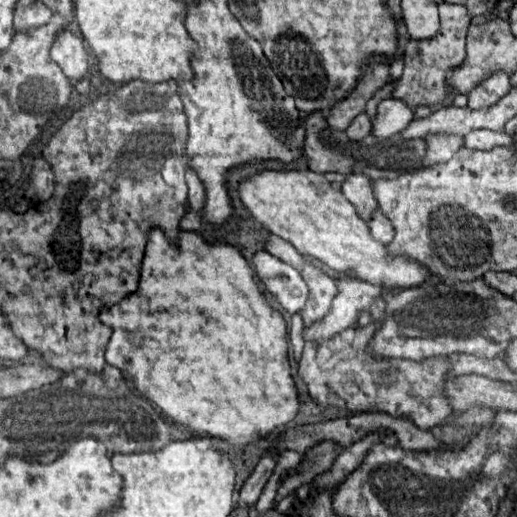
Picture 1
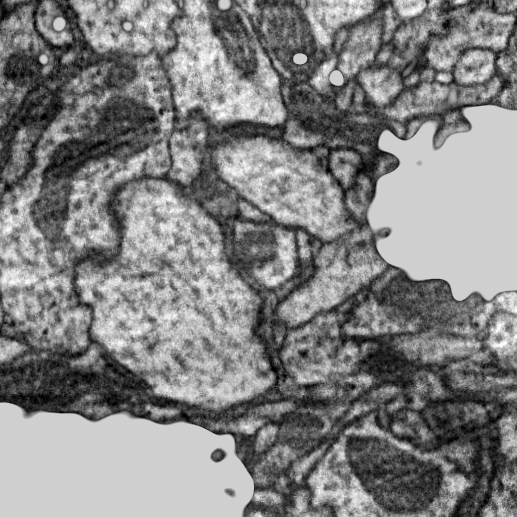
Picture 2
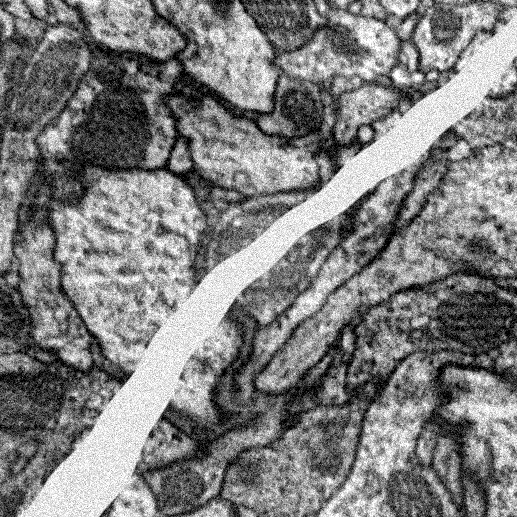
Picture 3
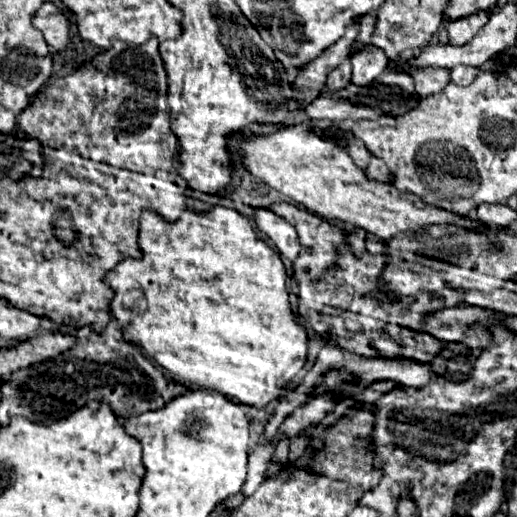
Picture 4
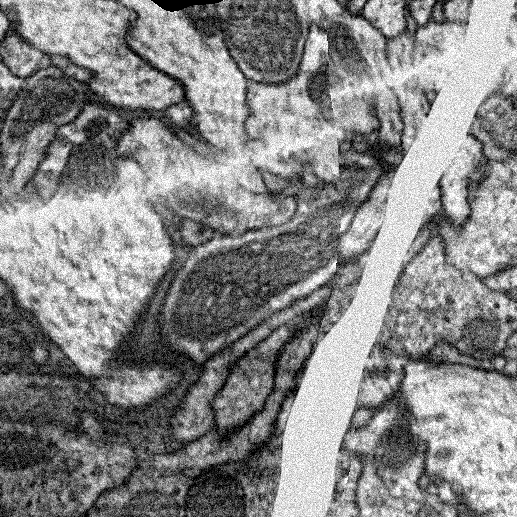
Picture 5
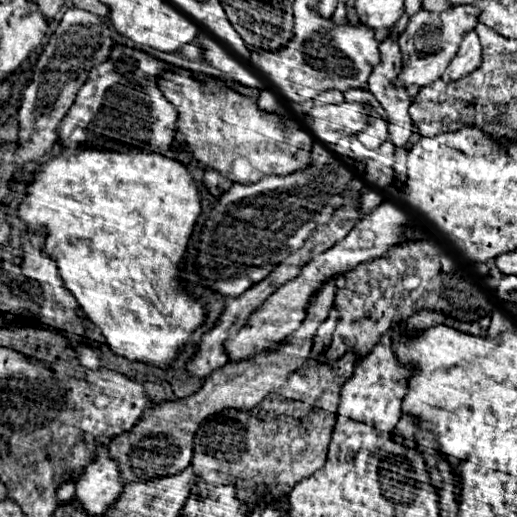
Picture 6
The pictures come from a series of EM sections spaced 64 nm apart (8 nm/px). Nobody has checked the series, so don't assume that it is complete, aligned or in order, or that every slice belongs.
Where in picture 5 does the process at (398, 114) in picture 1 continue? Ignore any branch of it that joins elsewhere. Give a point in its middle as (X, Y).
(337, 55)

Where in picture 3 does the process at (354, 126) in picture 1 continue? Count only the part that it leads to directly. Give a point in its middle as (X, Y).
(343, 85)

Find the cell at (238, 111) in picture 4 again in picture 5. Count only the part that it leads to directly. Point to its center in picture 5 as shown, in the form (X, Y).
(178, 32)

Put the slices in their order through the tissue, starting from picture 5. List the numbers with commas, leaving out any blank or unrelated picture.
5, 6, 3, 2, 1, 4

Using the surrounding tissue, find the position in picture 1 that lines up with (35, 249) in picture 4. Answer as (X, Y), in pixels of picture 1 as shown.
(40, 280)

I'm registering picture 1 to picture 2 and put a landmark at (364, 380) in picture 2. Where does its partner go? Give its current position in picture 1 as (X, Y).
(381, 403)

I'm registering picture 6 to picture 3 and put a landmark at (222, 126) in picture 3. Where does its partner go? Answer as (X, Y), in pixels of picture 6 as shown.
(226, 112)

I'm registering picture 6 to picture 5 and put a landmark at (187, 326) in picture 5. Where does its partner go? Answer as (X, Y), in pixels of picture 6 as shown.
(205, 274)

